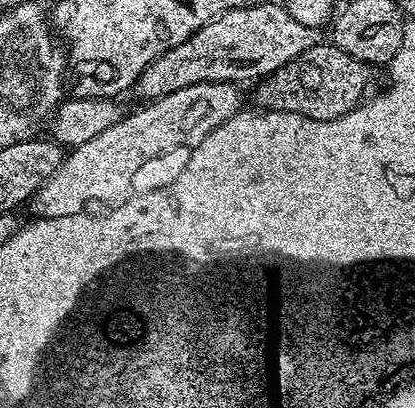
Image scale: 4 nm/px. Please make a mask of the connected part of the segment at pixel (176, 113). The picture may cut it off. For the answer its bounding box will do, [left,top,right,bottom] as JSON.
[29,82,241,220]

